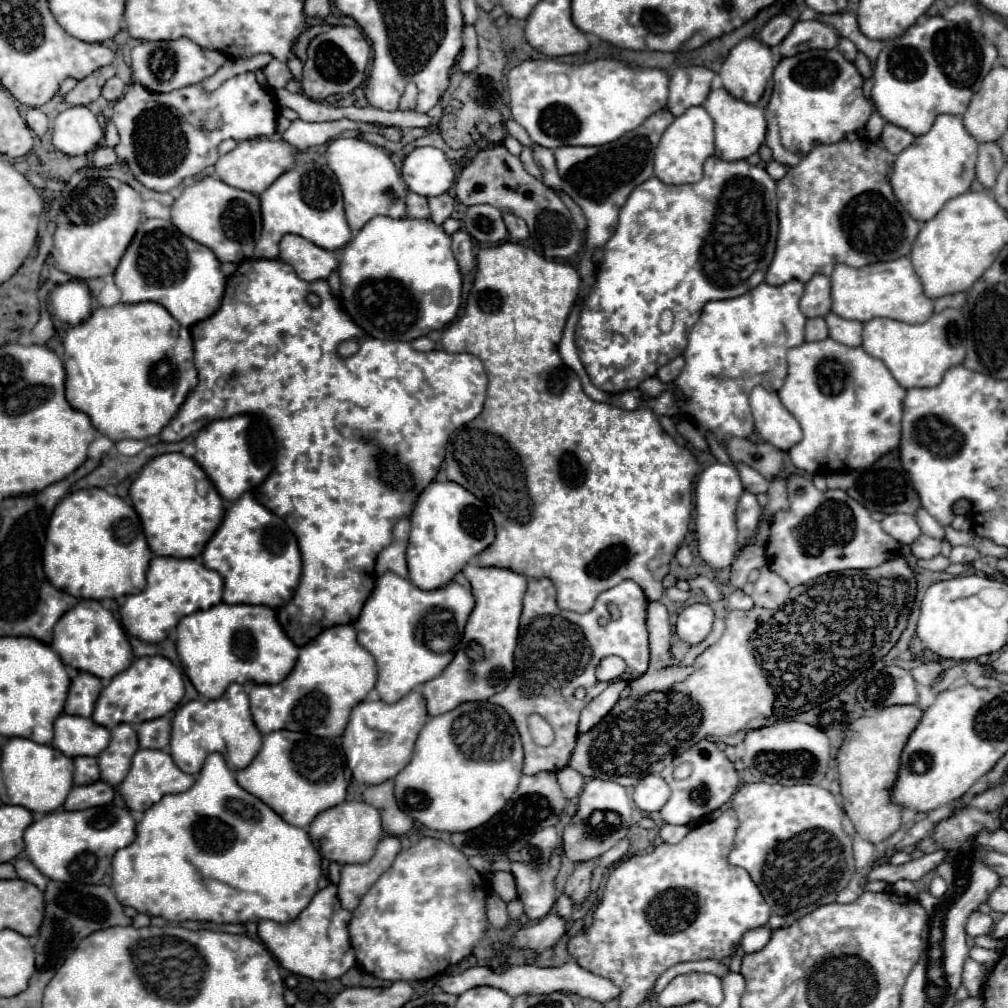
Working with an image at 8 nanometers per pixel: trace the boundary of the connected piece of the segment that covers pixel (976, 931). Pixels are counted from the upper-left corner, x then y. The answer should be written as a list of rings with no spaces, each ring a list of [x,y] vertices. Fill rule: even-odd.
[[[973,911],[967,919],[967,935],[977,937],[977,935],[989,935],[993,929],[993,919],[991,915],[983,915],[979,911]]]

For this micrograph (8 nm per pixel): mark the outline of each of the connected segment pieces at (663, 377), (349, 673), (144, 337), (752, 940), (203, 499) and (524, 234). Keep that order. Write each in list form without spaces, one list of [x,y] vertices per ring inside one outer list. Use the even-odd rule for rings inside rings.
[[[675,357],[671,363],[667,363],[667,365],[663,365],[657,373],[655,373],[655,377],[661,381],[661,383],[671,383],[671,381],[675,381],[677,379],[677,375],[681,373],[681,369],[683,369],[683,357]]]
[[[353,625],[329,627],[327,631],[321,631],[311,643],[301,647],[299,659],[283,683],[251,687],[251,715],[261,735],[289,729],[317,737],[335,737],[345,731],[353,705],[367,697],[367,693],[375,687],[375,681],[375,659],[357,643]]]
[[[135,303],[99,307],[87,321],[71,327],[63,339],[65,371],[67,371],[67,401],[87,413],[95,429],[111,441],[149,439],[175,417],[177,409],[197,385],[197,371],[193,365],[193,343],[189,329],[179,325],[171,313],[159,303]]]
[[[767,927],[751,929],[751,931],[747,931],[747,933],[743,935],[743,939],[741,939],[741,949],[743,949],[745,953],[755,953],[755,951],[759,951],[759,949],[763,949],[763,947],[767,945],[769,937],[771,937],[771,931],[769,931]]]
[[[165,453],[165,455],[159,455],[155,459],[151,459],[143,467],[139,477],[131,483],[129,495],[131,495],[135,511],[141,517],[143,531],[145,531],[145,537],[147,537],[147,543],[149,543],[151,551],[155,555],[163,555],[163,557],[199,557],[205,543],[217,531],[217,527],[219,527],[219,523],[223,521],[223,515],[225,515],[223,499],[215,491],[213,483],[207,479],[205,471],[193,459],[185,457],[183,453]]]
[[[505,213],[503,215],[503,221],[507,225],[507,231],[509,231],[509,237],[513,241],[523,241],[529,237],[529,231],[527,231],[527,223],[523,223],[523,219],[519,219],[517,215],[511,215],[511,213]]]

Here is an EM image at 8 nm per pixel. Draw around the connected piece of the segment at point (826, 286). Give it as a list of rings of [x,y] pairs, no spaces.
[[[813,275],[805,283],[799,307],[807,317],[825,317],[831,311],[831,281],[827,275]]]

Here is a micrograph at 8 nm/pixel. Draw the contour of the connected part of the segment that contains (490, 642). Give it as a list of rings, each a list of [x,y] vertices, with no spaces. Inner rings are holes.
[[[465,565],[463,575],[469,579],[475,595],[475,609],[469,615],[461,647],[445,671],[427,681],[421,691],[427,699],[427,713],[431,717],[443,715],[465,701],[487,701],[491,695],[503,691],[511,681],[515,669],[515,647],[519,635],[519,617],[523,611],[523,595],[527,591],[527,577],[511,569]]]

